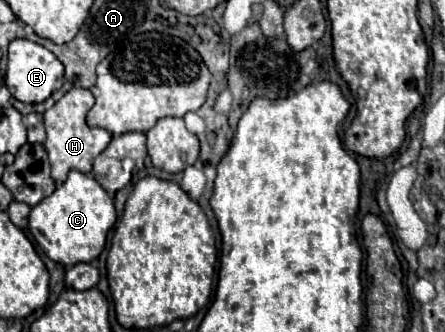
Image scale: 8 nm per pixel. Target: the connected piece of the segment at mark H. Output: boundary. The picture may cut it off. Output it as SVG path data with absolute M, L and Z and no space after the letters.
M71 89L67 91L51 109L43 113L45 119L45 131L47 139L43 147L47 149L49 163L51 163L51 177L55 179L57 185L61 185L67 179L67 173L77 169L81 173L91 173L93 159L109 145L111 133L99 127L89 127L85 123L87 111L93 107L95 99L89 89Z

